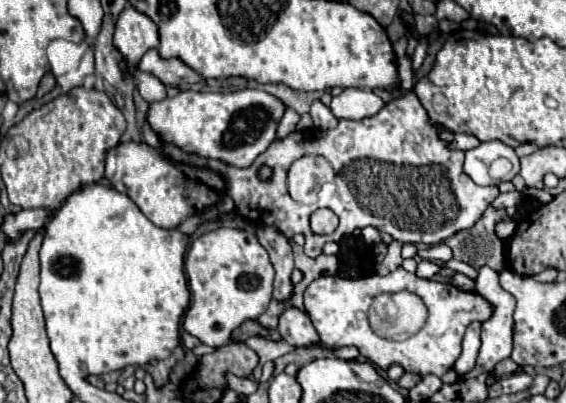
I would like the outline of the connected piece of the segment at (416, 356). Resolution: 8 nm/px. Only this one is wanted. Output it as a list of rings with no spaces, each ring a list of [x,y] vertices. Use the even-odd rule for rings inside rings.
[[[398,267],[396,271],[384,277],[370,275],[370,277],[360,277],[360,279],[342,279],[342,277],[314,279],[304,291],[304,311],[310,317],[312,325],[316,327],[324,347],[328,349],[354,345],[358,347],[364,359],[368,359],[382,371],[388,371],[388,367],[396,363],[406,373],[416,373],[420,377],[432,373],[436,377],[442,377],[448,369],[452,369],[454,361],[460,357],[462,337],[464,337],[466,327],[472,321],[480,321],[480,323],[486,321],[492,315],[494,307],[482,295],[474,291],[462,291],[452,283],[420,279],[414,273],[408,273],[402,267]],[[378,293],[408,293],[406,297],[402,297],[404,309],[400,311],[406,315],[404,321],[410,327],[408,331],[402,331],[392,337],[398,341],[378,337],[368,325],[368,313],[366,313],[368,303]],[[427,317],[428,321],[426,321]],[[409,337],[410,339],[407,339]],[[405,339],[406,341],[402,341]]]

